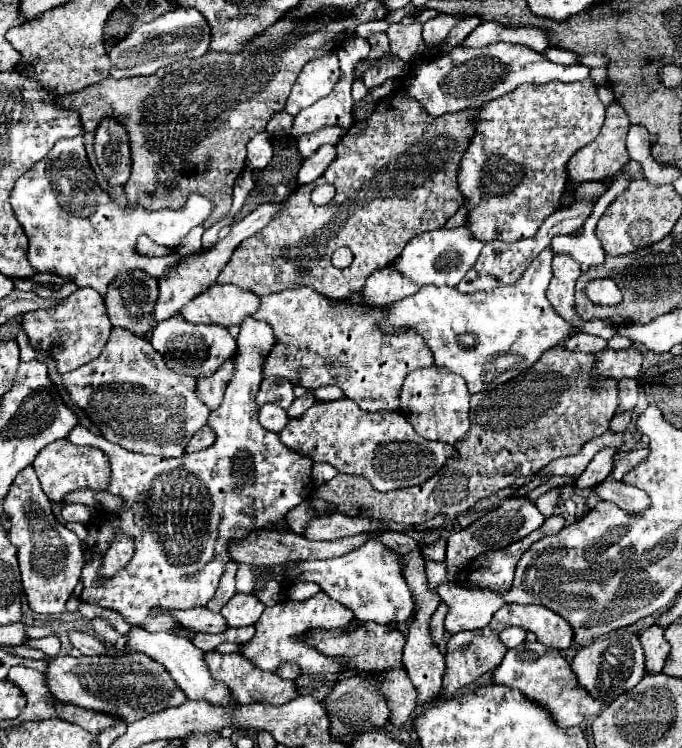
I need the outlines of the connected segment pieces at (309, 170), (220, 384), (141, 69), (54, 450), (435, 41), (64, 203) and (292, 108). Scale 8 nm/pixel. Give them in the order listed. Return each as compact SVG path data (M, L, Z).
M323 145L323 149L317 149L313 155L301 164L299 175L297 175L299 185L313 183L317 177L321 177L335 157L337 157L335 145Z
M227 359L223 363L223 367L215 375L211 375L211 377L199 377L197 379L199 399L209 409L219 407L219 403L223 401L223 391L227 387L227 379L231 379L231 371L235 371L235 363L231 363L231 359Z
M177 7L175 11L161 15L153 23L139 25L111 49L111 77L123 79L131 75L153 75L157 69L167 67L171 63L201 57L207 53L209 37L209 27L199 11L191 7Z
M65 439L43 447L43 451L39 451L39 455L35 457L33 467L37 471L45 495L57 505L65 505L65 497L81 487L107 491L107 483L111 479L111 465L107 463L107 455L103 455L103 451L95 447L81 447L75 443L67 443Z
M441 13L437 19L431 19L423 25L423 41L427 47L433 47L433 45L439 45L447 33L451 31L451 27L455 25L455 21L463 17L463 15L445 15Z
M73 137L73 139L61 139L45 159L41 159L39 163L35 163L35 167L31 167L27 171L27 175L23 175L17 183L15 189L11 193L11 207L13 213L19 221L19 225L23 227L25 235L29 237L29 251L27 251L27 261L31 263L31 267L37 273L49 271L55 273L59 277L69 277L77 287L91 287L95 291L99 291L99 295L107 293L107 287L113 283L113 279L121 273L131 273L135 269L149 273L151 277L155 277L157 281L169 271L175 268L181 259L179 253L169 253L165 256L141 255L135 249L135 241L139 235L149 235L153 241L167 245L167 247L177 247L181 243L181 239L197 225L201 225L213 209L213 203L209 199L199 199L199 195L191 195L187 199L187 205L179 211L171 211L171 209L161 209L161 211L147 211L143 207L127 207L127 205L119 205L113 199L109 199L109 195L105 195L93 175L93 169L87 161L85 155L85 147L83 147L83 137Z
M327 53L321 59L315 59L303 67L299 73L293 93L289 95L285 111L289 115L297 115L299 111L311 107L319 99L327 97L341 77L337 53Z

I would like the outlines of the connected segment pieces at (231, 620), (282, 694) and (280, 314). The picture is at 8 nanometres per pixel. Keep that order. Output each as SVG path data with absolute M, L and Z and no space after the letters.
M235 593L229 603L221 609L221 615L227 619L227 623L231 627L245 627L245 625L255 625L257 619L263 613L263 603L253 597L253 595L245 595L245 593Z
M207 651L207 653L205 653L205 659L207 659L207 665L209 665L213 677L219 679L219 681L225 681L225 683L231 687L231 691L235 693L237 703L241 703L241 705L247 705L247 703L283 705L291 701L291 699L299 697L299 687L297 687L295 681L281 679L277 673L261 671L261 669L255 667L249 659L241 657L239 653L223 655L223 653L217 653L217 651Z
M311 287L287 289L281 293L271 293L261 297L261 305L253 319L265 321L275 331L275 347L271 355L263 361L263 377L283 377L293 385L303 385L305 389L317 389L321 385L337 385L345 391L345 395L355 401L363 411L397 411L399 409L399 389L403 379L425 365L433 363L431 349L423 343L421 335L415 331L397 331L383 333L379 331L379 319L387 319L379 307L375 311L359 311L359 307L351 307L351 303L331 301L319 295Z

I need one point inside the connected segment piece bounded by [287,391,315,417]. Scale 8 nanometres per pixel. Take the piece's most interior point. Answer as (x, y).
(301, 404)

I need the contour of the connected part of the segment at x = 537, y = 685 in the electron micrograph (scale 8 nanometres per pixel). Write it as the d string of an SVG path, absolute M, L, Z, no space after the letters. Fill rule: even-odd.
M525 641L523 645L509 649L505 659L495 671L495 683L521 689L529 699L547 707L553 713L553 719L557 721L557 725L561 727L579 725L583 719L591 715L599 715L599 711L603 711L603 707L609 705L609 703L591 699L591 695L587 695L587 691L579 687L579 681L575 679L575 673L569 661L565 659L565 655L559 649L545 647L539 641L533 641L533 643Z

